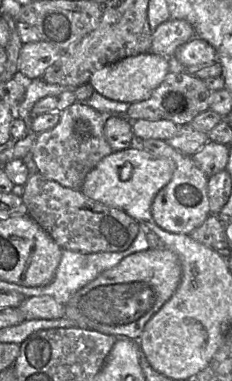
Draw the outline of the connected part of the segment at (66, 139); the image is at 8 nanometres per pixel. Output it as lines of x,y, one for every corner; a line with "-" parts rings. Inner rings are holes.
75,102
60,113
60,121
51,130
37,134
31,149
34,169
63,187
80,190
87,174
106,156
113,153
103,133
105,115

